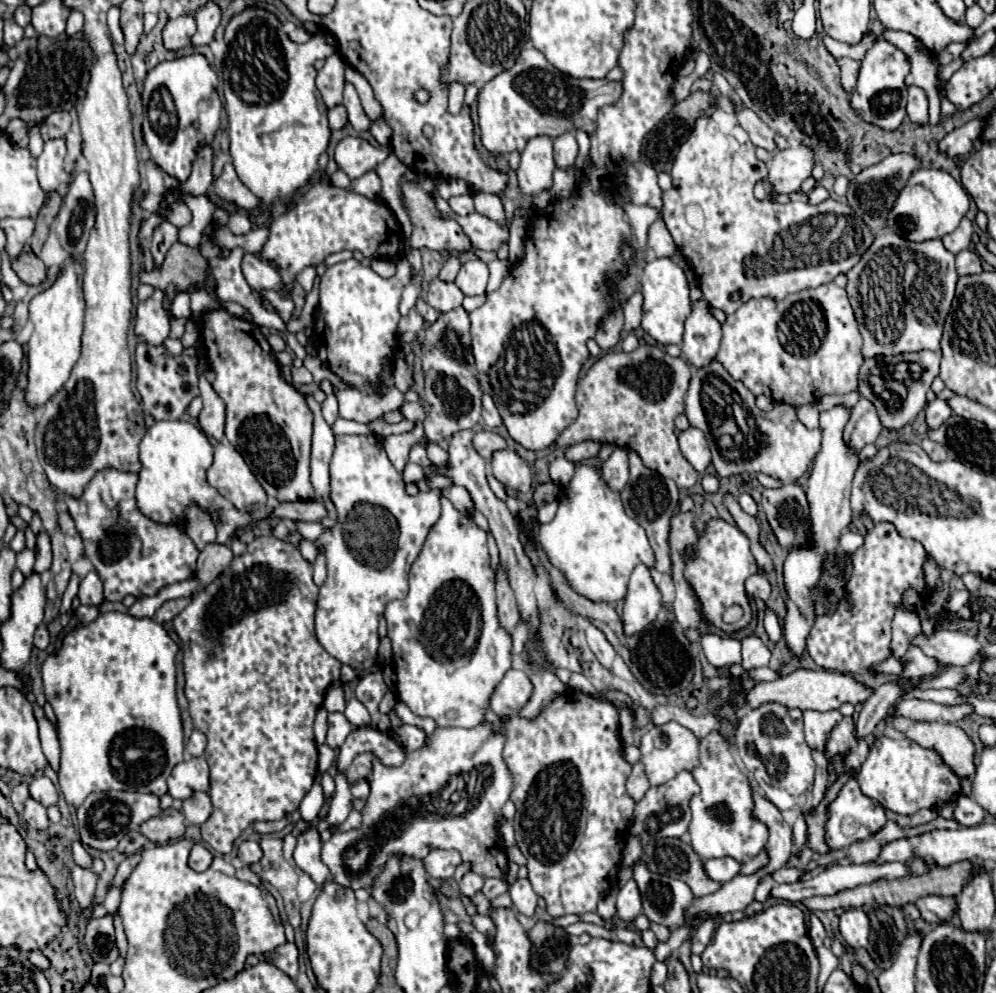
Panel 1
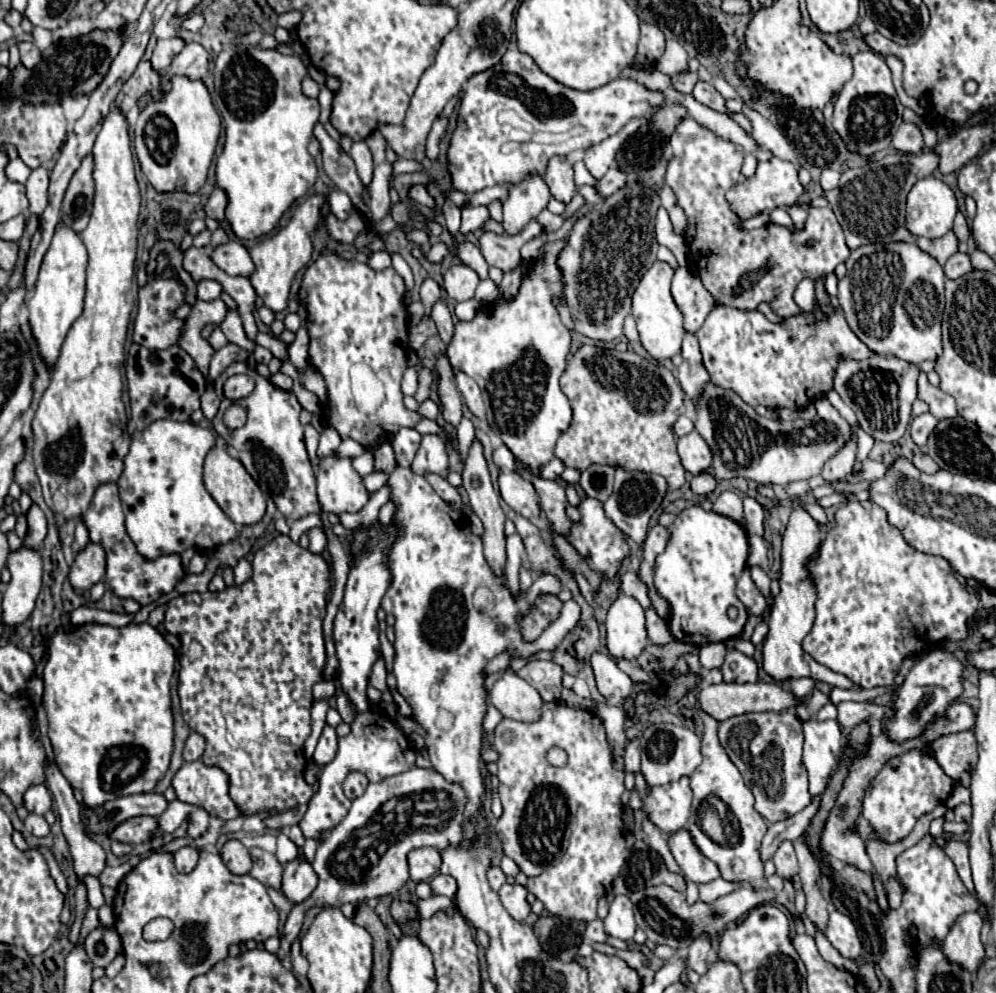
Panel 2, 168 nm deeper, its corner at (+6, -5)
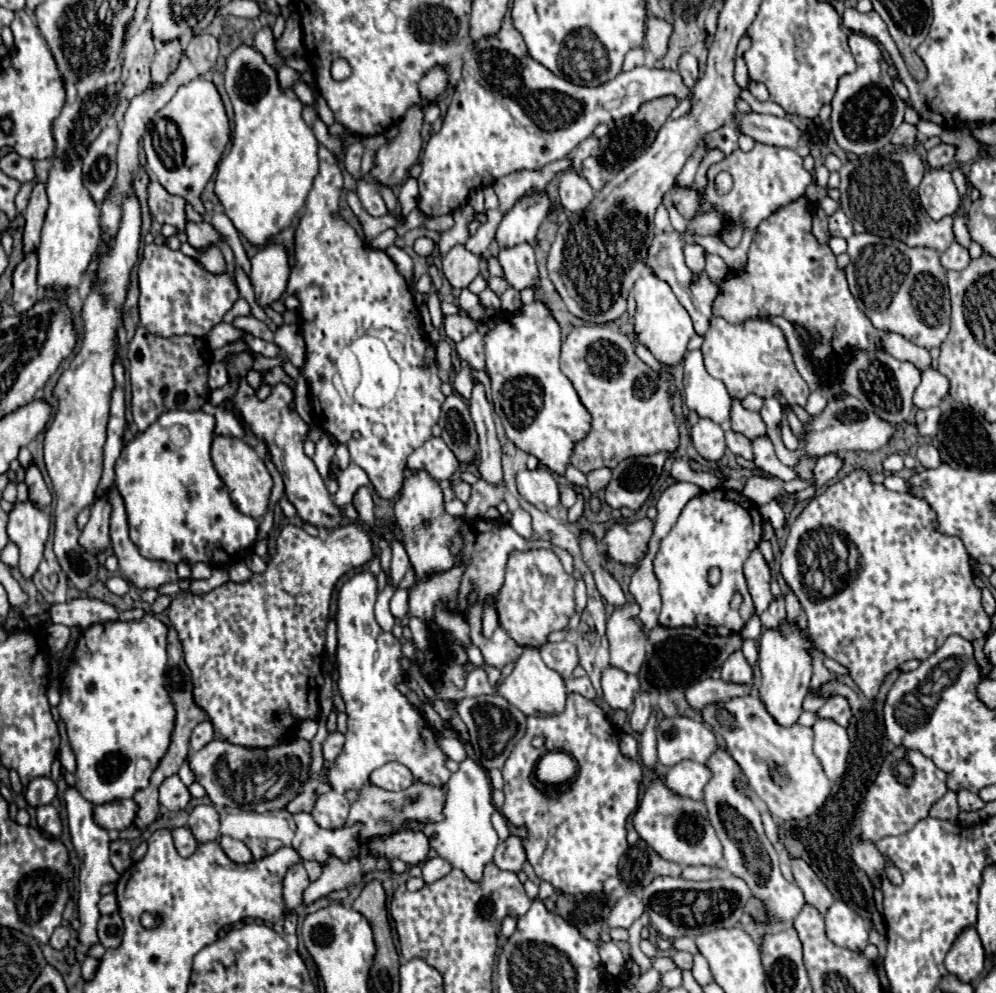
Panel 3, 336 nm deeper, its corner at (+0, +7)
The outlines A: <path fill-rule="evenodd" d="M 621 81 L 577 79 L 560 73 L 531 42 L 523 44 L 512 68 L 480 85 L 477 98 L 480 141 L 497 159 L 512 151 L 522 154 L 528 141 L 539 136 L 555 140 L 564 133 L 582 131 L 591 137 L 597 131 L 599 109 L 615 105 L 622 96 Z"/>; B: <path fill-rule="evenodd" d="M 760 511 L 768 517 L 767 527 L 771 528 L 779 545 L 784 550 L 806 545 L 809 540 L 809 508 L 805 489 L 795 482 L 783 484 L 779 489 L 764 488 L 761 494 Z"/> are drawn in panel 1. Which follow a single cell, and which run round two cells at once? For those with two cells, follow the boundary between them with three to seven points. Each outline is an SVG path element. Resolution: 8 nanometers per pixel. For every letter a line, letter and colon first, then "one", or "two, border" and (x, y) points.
A: one
B: one

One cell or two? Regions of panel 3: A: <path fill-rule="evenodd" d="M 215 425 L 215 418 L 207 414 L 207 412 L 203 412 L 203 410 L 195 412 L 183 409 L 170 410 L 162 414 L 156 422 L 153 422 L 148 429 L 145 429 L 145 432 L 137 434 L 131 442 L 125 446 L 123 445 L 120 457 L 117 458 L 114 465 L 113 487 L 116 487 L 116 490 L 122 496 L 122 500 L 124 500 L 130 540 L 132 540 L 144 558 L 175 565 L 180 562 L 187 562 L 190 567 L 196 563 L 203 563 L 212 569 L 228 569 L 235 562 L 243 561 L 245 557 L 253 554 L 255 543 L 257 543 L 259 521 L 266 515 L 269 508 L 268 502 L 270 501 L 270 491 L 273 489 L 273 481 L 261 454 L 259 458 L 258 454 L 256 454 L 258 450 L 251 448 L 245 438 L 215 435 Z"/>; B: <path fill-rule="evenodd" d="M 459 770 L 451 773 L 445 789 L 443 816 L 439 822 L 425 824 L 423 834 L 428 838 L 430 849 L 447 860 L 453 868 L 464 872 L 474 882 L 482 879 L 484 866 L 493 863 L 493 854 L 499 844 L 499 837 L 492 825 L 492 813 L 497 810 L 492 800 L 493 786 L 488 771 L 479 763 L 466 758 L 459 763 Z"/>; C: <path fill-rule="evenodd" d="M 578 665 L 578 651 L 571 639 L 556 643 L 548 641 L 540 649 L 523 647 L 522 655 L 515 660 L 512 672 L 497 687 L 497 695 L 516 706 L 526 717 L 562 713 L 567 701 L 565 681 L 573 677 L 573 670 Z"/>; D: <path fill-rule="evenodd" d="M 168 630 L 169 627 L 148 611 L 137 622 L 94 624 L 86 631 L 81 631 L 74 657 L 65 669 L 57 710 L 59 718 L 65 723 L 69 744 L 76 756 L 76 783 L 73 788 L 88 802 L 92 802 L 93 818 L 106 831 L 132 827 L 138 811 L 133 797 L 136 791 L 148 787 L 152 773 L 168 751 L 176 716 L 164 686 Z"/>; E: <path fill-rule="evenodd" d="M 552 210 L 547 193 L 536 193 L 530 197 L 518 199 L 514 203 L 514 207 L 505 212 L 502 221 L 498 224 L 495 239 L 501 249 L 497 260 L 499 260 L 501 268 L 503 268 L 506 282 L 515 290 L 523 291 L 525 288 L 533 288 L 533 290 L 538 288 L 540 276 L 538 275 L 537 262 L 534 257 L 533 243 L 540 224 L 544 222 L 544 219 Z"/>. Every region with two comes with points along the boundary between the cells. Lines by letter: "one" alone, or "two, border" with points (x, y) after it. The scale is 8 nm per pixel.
A: two, border (215, 435), (210, 445), (211, 462), (227, 488), (231, 501), (243, 513), (258, 521)
B: one
C: two, border (539, 649), (538, 653), (541, 659), (564, 681)
D: two, border (132, 799), (119, 798), (111, 802), (93, 805)
E: two, border (532, 244), (530, 242), (522, 242), (511, 247), (501, 248)

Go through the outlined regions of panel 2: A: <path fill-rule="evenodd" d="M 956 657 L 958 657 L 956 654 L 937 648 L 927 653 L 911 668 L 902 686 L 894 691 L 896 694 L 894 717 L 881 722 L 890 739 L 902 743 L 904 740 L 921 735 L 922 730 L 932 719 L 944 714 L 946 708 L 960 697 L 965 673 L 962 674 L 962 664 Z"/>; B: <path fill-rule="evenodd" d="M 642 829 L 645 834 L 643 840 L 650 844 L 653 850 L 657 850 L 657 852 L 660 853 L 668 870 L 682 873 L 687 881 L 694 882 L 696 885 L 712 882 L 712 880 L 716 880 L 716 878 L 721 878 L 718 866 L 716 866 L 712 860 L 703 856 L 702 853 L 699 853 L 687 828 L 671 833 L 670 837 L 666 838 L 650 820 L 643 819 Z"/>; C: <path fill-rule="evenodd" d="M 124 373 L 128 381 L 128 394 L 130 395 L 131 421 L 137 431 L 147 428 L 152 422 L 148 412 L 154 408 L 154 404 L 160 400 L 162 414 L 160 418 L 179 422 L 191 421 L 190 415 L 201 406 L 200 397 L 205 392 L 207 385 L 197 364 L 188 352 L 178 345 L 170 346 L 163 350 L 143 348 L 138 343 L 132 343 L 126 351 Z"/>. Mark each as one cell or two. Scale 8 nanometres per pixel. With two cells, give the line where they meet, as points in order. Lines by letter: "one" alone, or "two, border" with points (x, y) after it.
A: one
B: two, border (668, 838), (667, 842), (670, 853), (681, 872)
C: one

